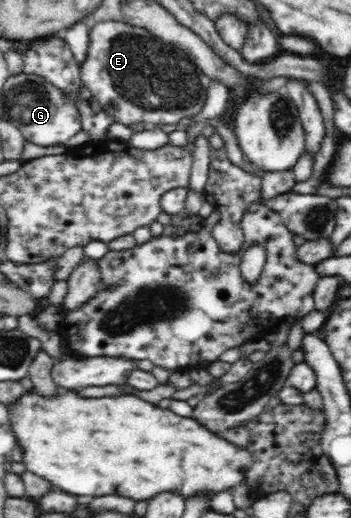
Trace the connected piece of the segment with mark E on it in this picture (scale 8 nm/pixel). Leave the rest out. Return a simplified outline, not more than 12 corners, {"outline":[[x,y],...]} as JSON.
{"outline":[[125,21],[91,31],[81,80],[115,123],[194,118],[213,81]]}

